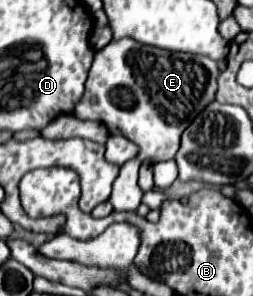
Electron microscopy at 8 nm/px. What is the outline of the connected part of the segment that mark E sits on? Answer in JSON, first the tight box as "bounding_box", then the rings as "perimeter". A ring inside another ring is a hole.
{"bounding_box":[74,39,218,211],"perimeter":[[[134,39],[112,41],[96,53],[88,73],[86,91],[74,107],[74,115],[100,121],[112,135],[118,131],[138,145],[138,155],[120,167],[120,175],[114,181],[114,191],[110,195],[114,211],[134,211],[142,203],[144,191],[138,187],[140,165],[144,161],[156,163],[174,159],[180,149],[180,137],[192,123],[192,119],[158,119],[158,115],[198,115],[204,111],[206,105],[214,101],[218,73],[218,63],[210,57],[148,47]],[[118,87],[131,87],[133,94],[138,96],[128,97],[132,95],[130,89],[113,91]]]}

